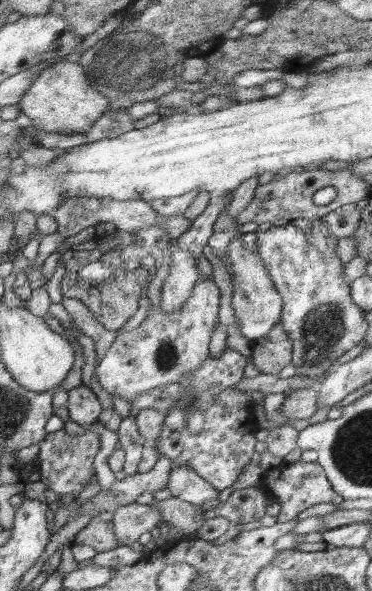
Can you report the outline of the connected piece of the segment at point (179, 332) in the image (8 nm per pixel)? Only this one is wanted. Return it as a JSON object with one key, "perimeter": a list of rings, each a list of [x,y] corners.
{"perimeter":[[[198,279],[178,314],[165,313],[159,305],[147,311],[147,318],[131,331],[121,331],[96,367],[96,381],[108,393],[132,401],[158,387],[180,382],[210,357],[212,331],[218,321],[220,290],[213,279]]]}

